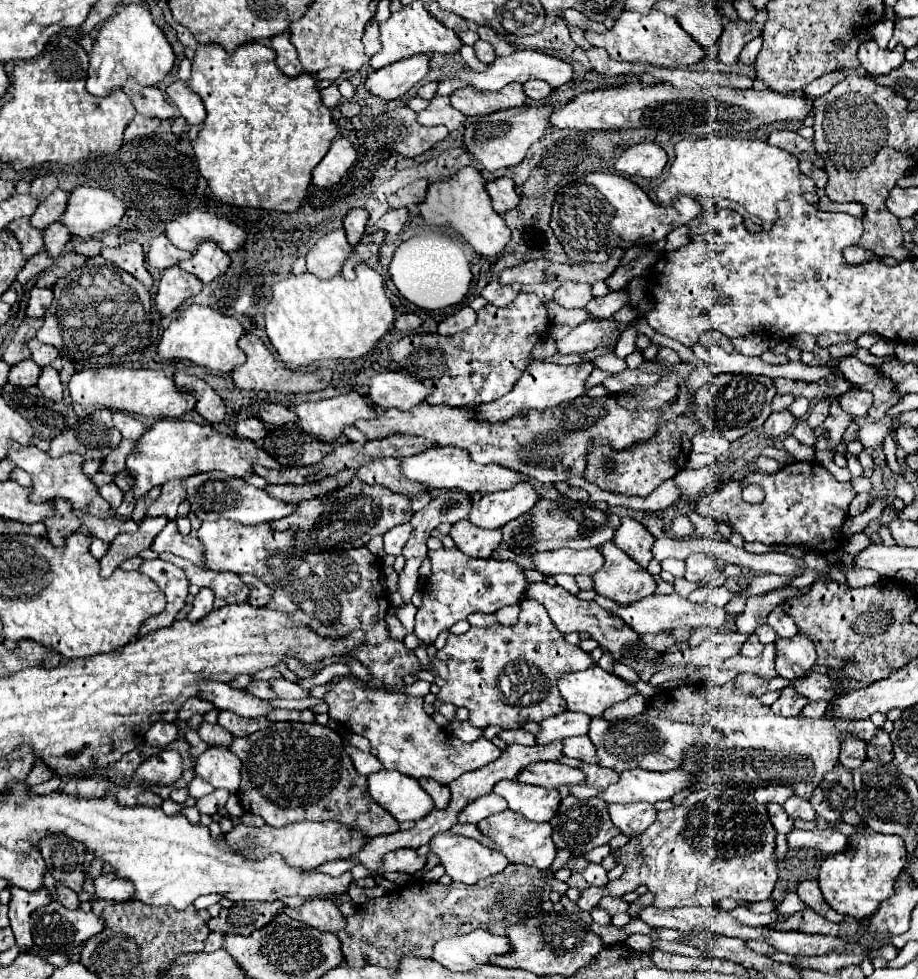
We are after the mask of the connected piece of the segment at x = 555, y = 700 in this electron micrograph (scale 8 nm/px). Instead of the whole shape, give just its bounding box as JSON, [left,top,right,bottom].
[436,598,592,728]

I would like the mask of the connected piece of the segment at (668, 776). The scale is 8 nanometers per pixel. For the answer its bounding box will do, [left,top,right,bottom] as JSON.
[598,770,690,804]

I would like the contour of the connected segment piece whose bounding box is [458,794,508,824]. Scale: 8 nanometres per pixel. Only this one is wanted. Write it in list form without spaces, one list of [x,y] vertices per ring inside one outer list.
[[[488,794],[488,796],[482,796],[480,800],[474,800],[472,804],[468,804],[468,808],[464,808],[460,814],[458,814],[458,822],[466,822],[466,824],[478,824],[480,820],[492,816],[492,814],[498,814],[502,810],[506,810],[508,806],[504,804],[504,800],[496,794]]]

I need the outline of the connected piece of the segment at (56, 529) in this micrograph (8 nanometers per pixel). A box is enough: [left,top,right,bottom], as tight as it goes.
[44,500,82,548]

